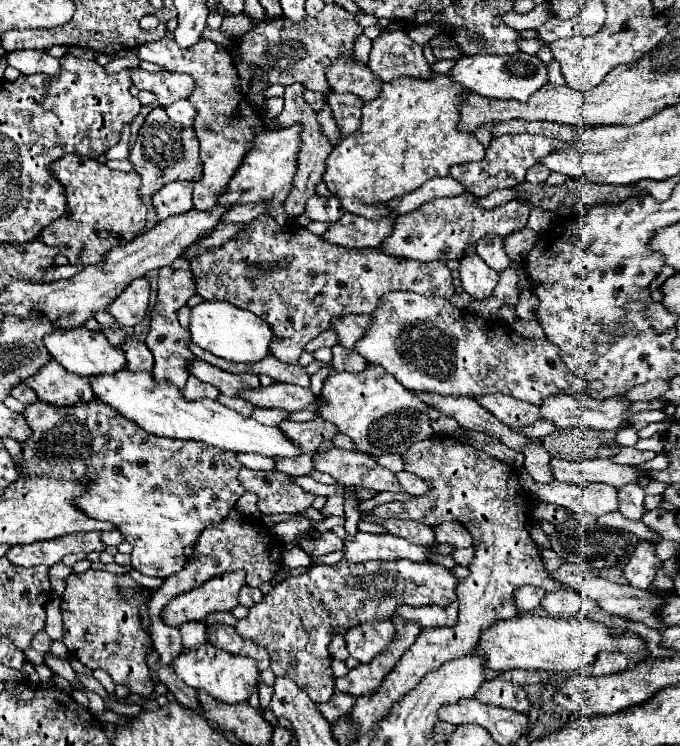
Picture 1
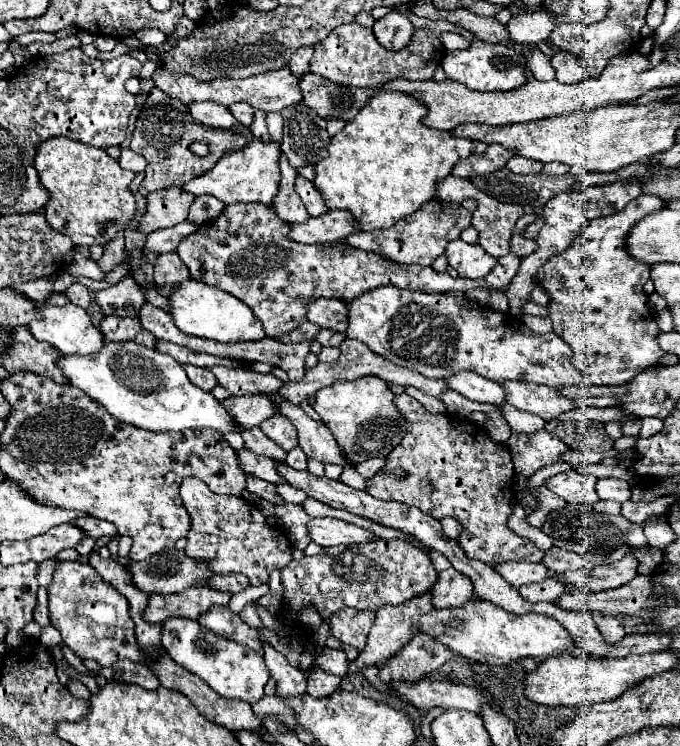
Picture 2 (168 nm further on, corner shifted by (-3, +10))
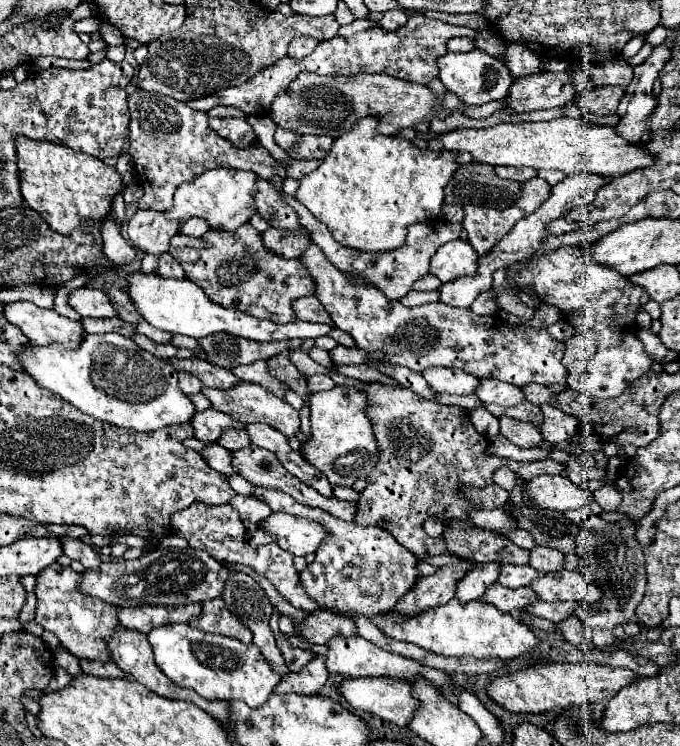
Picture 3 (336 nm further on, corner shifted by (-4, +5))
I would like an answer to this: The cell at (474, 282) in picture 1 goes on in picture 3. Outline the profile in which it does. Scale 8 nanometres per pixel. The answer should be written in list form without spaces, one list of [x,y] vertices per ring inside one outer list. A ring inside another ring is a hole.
[[[449,241],[441,245],[431,257],[429,273],[441,279],[441,283],[447,283],[461,275],[475,275],[477,257],[479,255],[473,251],[473,247],[469,247],[467,241]]]

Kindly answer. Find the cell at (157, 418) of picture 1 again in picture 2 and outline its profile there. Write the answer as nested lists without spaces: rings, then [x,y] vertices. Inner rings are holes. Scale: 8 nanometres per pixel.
[[[106,342],[100,354],[64,356],[58,366],[64,370],[72,386],[84,390],[114,418],[136,428],[152,432],[212,428],[220,434],[240,434],[246,430],[236,426],[236,420],[228,416],[228,410],[224,410],[220,400],[194,386],[174,358],[160,354],[158,350],[148,350],[146,346],[138,346],[134,342]]]

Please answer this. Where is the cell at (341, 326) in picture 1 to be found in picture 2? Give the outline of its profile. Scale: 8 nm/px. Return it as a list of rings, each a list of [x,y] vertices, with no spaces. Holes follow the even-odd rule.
[[[318,298],[310,302],[306,318],[322,328],[334,330],[334,332],[346,332],[348,328],[348,306],[342,300],[328,300]]]

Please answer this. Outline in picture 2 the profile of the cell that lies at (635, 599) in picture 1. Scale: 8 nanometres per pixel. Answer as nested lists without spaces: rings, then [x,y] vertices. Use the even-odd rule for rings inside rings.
[[[550,548],[542,560],[542,564],[550,570],[556,570],[556,572],[574,572],[574,570],[582,570],[586,568],[586,560],[584,556],[578,556],[578,554],[572,554],[568,550],[560,550],[560,548]]]

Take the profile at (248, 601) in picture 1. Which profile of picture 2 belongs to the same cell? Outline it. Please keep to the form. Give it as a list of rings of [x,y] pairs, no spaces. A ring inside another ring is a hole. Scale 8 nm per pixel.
[[[168,548],[168,550],[160,552],[160,554],[154,554],[146,562],[130,562],[126,568],[130,570],[134,584],[140,586],[140,590],[144,590],[148,594],[154,594],[154,592],[158,592],[158,594],[174,594],[174,592],[180,592],[180,590],[184,590],[188,586],[194,586],[194,584],[198,584],[198,586],[208,584],[208,586],[212,586],[216,590],[236,594],[236,592],[242,592],[244,588],[250,586],[248,578],[244,578],[242,574],[230,574],[230,576],[212,574],[212,572],[206,570],[206,566],[202,562],[196,562],[196,560],[188,558],[184,554],[184,550],[176,550],[176,548]]]

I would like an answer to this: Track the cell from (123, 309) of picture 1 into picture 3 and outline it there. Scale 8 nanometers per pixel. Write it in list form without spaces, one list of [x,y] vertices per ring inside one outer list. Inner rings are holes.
[[[81,287],[69,295],[69,305],[81,315],[81,317],[115,317],[117,311],[113,309],[109,297],[105,291],[97,287]]]

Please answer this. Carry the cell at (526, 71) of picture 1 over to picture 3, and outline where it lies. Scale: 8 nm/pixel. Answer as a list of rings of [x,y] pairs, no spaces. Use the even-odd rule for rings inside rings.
[[[473,49],[469,53],[447,53],[441,59],[437,59],[437,67],[439,79],[445,85],[445,89],[457,95],[465,105],[483,105],[489,101],[499,101],[507,95],[513,83],[509,69],[499,59],[487,55],[481,49]]]

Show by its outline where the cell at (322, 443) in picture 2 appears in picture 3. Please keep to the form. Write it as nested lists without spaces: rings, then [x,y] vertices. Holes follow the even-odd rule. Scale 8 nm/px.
[[[241,381],[233,389],[209,389],[209,387],[203,385],[201,393],[211,401],[213,409],[217,409],[221,413],[227,413],[229,417],[233,417],[233,421],[239,421],[239,423],[267,423],[273,429],[281,431],[285,437],[295,435],[297,429],[299,429],[299,423],[301,423],[299,413],[289,403],[275,397],[271,391],[267,391],[261,385],[247,383],[247,381]]]

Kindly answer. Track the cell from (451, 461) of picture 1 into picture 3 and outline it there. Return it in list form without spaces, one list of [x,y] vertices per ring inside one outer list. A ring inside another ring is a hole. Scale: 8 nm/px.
[[[365,383],[361,393],[369,399],[365,415],[369,415],[369,421],[373,423],[379,461],[367,477],[365,491],[361,491],[355,523],[359,527],[377,525],[387,529],[417,559],[427,559],[449,551],[457,557],[473,559],[477,563],[511,561],[513,565],[527,565],[529,551],[519,549],[501,535],[489,535],[489,531],[483,529],[449,527],[453,519],[467,519],[465,511],[473,509],[469,503],[465,503],[465,499],[461,499],[459,489],[463,485],[489,485],[493,471],[499,467],[509,467],[523,479],[531,479],[541,473],[559,475],[563,473],[565,463],[557,463],[549,457],[541,461],[513,461],[485,455],[487,439],[473,427],[469,409],[433,403],[411,389],[391,387],[385,383]],[[427,517],[437,517],[445,523],[445,541],[431,539],[423,531],[423,521]]]

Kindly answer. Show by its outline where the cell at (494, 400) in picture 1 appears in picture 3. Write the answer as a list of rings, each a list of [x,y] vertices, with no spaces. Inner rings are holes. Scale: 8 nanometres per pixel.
[[[427,367],[421,371],[423,379],[439,393],[453,393],[453,395],[471,395],[479,385],[477,377],[457,371],[457,369],[441,369],[441,367]]]

